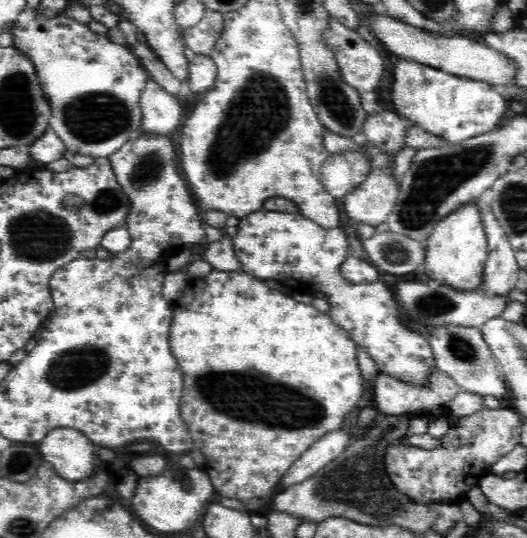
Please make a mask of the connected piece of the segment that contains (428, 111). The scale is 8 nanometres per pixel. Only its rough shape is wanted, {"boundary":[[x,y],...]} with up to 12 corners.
{"boundary":[[397,60],[397,112],[453,143],[500,127],[490,84]]}

